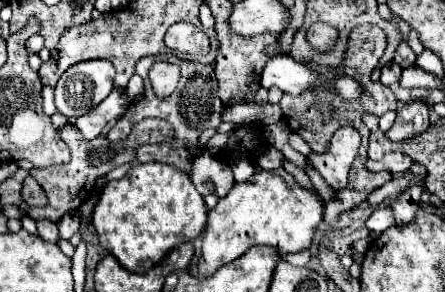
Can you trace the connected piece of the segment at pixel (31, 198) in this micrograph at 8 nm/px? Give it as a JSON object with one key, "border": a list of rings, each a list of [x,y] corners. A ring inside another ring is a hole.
{"border":[[[33,176],[25,178],[21,194],[23,194],[23,200],[29,206],[47,206],[47,196],[45,196],[45,192],[41,190],[41,186],[37,184],[37,180]]]}

